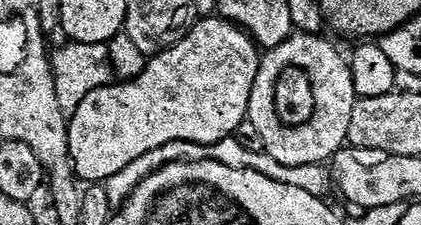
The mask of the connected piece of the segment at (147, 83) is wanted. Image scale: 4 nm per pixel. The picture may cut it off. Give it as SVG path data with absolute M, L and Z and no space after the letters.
M212 17L209 21L199 21L175 46L164 48L162 51L154 54L146 62L144 70L141 71L139 77L134 80L120 80L118 84L123 88L123 107L107 107L107 121L99 121L99 123L107 123L107 129L95 129L95 137L91 137L91 171L89 169L74 169L73 171L81 171L81 175L91 175L91 183L103 183L108 179L114 179L121 170L129 167L129 163L133 163L141 155L145 155L154 149L160 149L162 145L173 145L176 143L186 143L196 147L204 145L217 145L220 141L226 141L232 136L231 133L238 127L249 113L251 104L251 88L255 85L255 76L259 74L259 62L261 60L260 50L254 41L243 32L237 25L232 25L229 21L224 21Z

